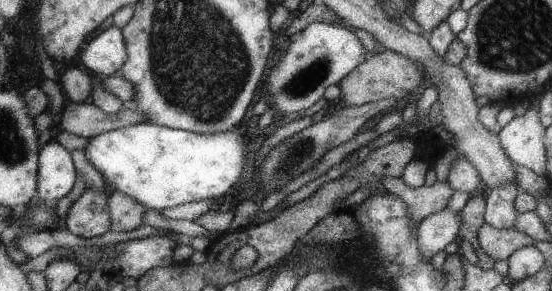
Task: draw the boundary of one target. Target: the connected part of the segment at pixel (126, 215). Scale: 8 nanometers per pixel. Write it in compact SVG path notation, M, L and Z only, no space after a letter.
M112 190L109 193L107 212L110 213L109 230L113 232L126 232L139 228L143 224L143 214L147 210L143 204L131 200L129 196Z

